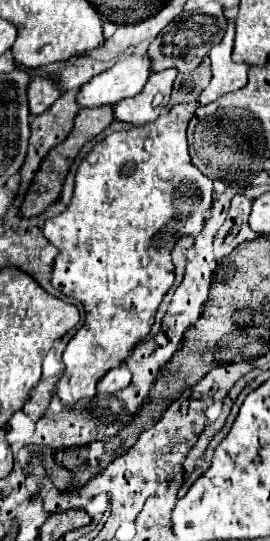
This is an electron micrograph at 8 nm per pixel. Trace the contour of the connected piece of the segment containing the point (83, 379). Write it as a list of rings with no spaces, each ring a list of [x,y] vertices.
[[[228,19],[228,29],[216,47],[210,51],[212,59],[212,81],[200,93],[196,103],[184,103],[172,107],[168,113],[160,115],[156,121],[138,125],[132,129],[116,131],[98,141],[92,151],[82,159],[76,171],[74,195],[66,211],[48,219],[44,223],[44,235],[50,243],[58,247],[52,269],[52,285],[64,295],[78,299],[84,305],[86,317],[82,329],[70,339],[64,349],[64,375],[56,385],[56,395],[64,407],[72,407],[78,399],[92,397],[96,393],[96,383],[104,373],[118,367],[132,347],[148,335],[156,309],[174,283],[174,265],[170,251],[182,235],[196,235],[202,229],[204,213],[212,205],[212,181],[192,165],[186,145],[186,127],[200,105],[208,105],[218,97],[238,91],[246,85],[246,63],[232,61],[234,47],[234,19]]]

